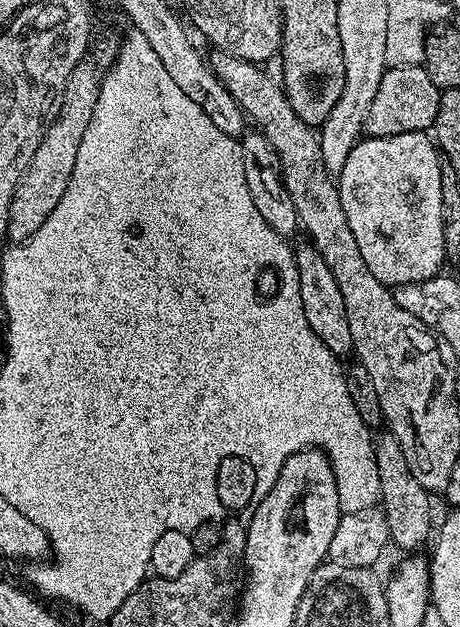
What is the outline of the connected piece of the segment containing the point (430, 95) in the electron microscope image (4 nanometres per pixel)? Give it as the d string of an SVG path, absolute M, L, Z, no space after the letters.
M388 66L381 76L377 96L374 97L368 115L365 116L362 133L368 138L380 138L405 132L422 134L430 131L439 111L440 93L439 86L433 84L426 66Z

